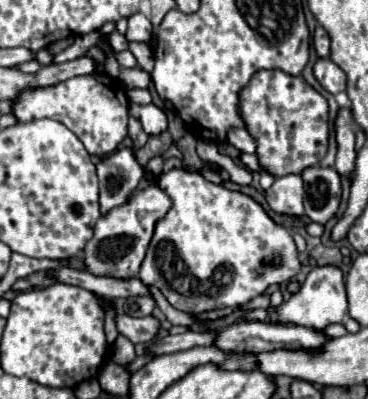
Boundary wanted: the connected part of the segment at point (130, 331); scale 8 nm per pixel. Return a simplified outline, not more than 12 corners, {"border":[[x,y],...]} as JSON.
{"border":[[116,314],[122,336],[150,342],[160,324],[152,316],[132,318]]}

